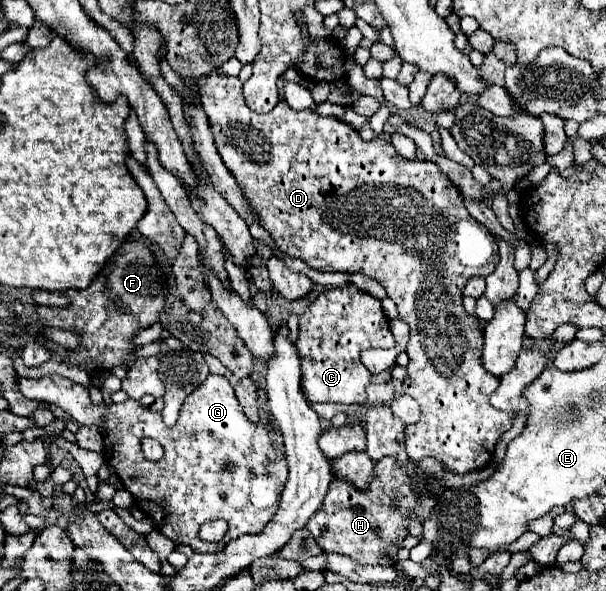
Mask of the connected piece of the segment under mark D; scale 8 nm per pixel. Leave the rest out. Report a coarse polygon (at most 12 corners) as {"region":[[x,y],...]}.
{"region":[[242,81],[200,85],[276,247],[408,323],[406,453],[486,467],[516,413],[460,289],[498,245],[450,179]]}

